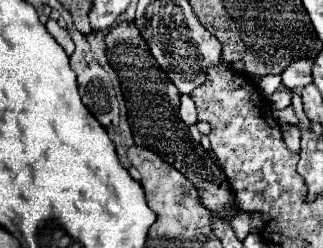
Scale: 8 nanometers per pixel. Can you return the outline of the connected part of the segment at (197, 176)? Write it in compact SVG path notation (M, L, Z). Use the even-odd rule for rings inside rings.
M121 22L117 28L113 28L105 38L105 54L119 76L135 144L153 150L165 162L173 164L183 176L187 176L187 180L191 180L197 188L203 206L223 218L231 218L237 212L231 200L231 188L227 188L227 180L223 180L223 172L219 172L215 158L205 154L203 146L193 142L185 130L185 124L179 118L179 92L167 74L157 66L137 26L133 22Z

